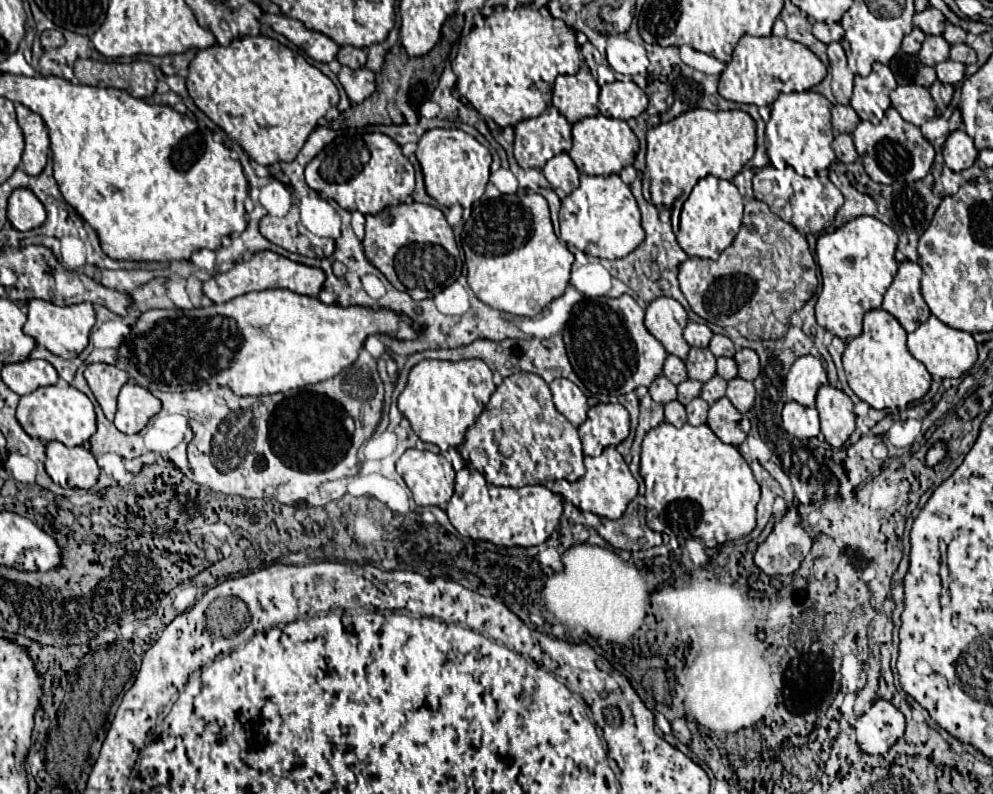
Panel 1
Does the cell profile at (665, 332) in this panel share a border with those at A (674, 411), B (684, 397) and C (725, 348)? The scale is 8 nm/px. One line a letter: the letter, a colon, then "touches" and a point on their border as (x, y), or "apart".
A: apart
B: apart
C: apart

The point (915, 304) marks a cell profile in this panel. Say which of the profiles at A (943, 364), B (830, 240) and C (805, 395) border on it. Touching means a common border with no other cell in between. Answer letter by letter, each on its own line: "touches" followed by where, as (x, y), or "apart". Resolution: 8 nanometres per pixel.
A: touches (920, 324)
B: touches (889, 285)
C: apart

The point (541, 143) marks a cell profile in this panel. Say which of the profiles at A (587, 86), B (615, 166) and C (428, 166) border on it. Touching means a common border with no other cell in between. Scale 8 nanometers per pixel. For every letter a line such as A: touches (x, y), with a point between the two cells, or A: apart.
A: touches (561, 114)
B: touches (572, 138)
C: apart

